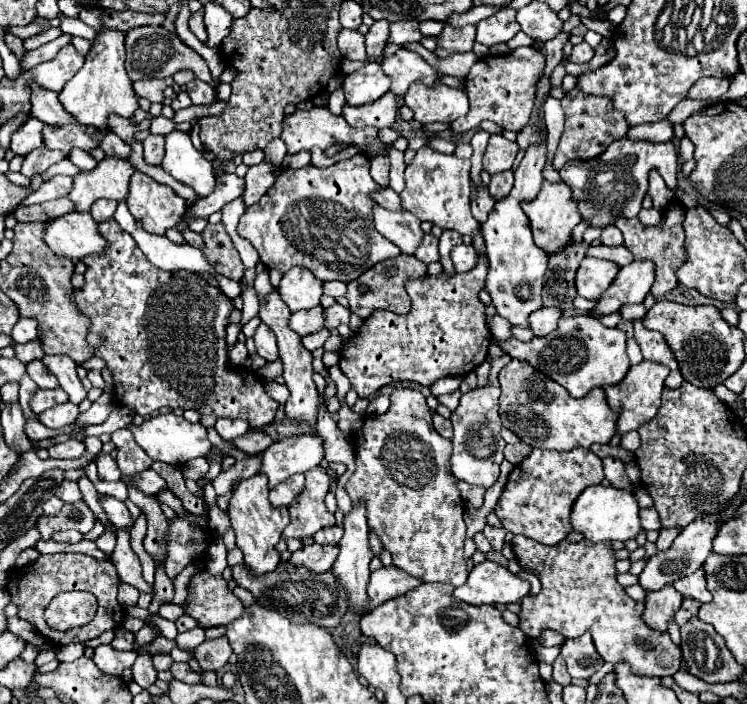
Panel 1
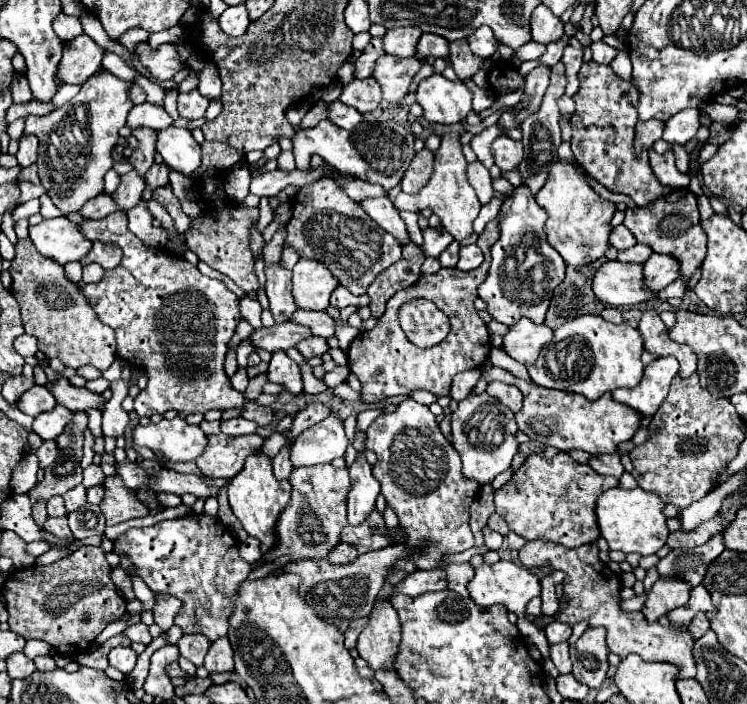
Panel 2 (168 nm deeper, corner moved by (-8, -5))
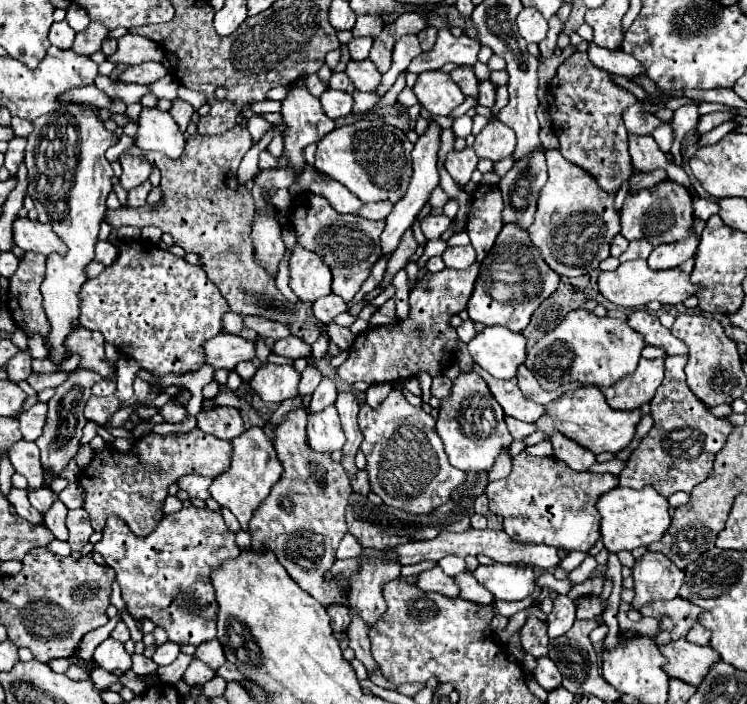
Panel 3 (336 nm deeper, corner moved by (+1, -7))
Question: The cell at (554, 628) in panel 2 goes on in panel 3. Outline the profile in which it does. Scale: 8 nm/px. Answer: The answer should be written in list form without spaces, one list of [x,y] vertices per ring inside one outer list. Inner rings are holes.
[[[559,595],[553,601],[553,611],[547,617],[549,637],[555,639],[555,637],[567,633],[571,629],[573,621],[575,621],[575,603],[567,595]]]

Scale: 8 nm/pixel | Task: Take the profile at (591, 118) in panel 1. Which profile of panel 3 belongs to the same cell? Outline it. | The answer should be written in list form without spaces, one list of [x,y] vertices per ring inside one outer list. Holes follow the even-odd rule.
[[[575,51],[557,69],[547,85],[553,95],[549,117],[557,135],[561,155],[593,175],[599,187],[607,193],[617,193],[621,183],[631,175],[631,157],[627,151],[627,129],[621,123],[621,111],[633,103],[633,93],[615,85],[607,71],[593,67],[587,53]]]

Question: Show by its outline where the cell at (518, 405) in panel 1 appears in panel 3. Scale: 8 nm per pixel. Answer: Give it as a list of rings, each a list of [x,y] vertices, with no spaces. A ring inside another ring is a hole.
[[[591,385],[591,387],[577,389],[577,391],[569,391],[569,393],[561,395],[559,399],[551,401],[547,405],[547,413],[535,425],[539,431],[545,431],[547,437],[553,431],[561,431],[563,435],[569,435],[569,439],[581,443],[595,455],[605,453],[605,451],[617,455],[619,451],[629,447],[631,439],[635,437],[635,427],[637,427],[639,419],[641,419],[641,409],[633,409],[633,411],[611,409],[605,401],[603,391],[599,387]]]

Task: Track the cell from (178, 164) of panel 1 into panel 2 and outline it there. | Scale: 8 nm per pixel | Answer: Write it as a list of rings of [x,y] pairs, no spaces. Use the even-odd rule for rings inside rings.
[[[168,127],[158,133],[156,149],[160,151],[164,163],[178,171],[184,177],[192,177],[202,163],[200,145],[192,137],[188,129],[182,127]]]

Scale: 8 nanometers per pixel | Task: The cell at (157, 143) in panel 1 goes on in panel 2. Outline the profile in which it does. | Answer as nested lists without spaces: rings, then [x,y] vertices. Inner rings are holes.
[[[154,163],[154,165],[148,169],[148,173],[146,173],[146,183],[148,183],[148,187],[146,187],[144,193],[142,193],[142,199],[150,199],[152,189],[168,185],[168,173],[170,173],[170,167],[168,167],[166,163]]]

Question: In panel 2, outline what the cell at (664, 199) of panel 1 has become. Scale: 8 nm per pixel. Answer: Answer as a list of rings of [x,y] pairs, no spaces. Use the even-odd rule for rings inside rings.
[[[650,149],[648,155],[650,155],[652,171],[658,177],[658,181],[662,181],[662,185],[668,185],[668,187],[674,187],[674,189],[686,189],[690,185],[690,177],[676,169],[672,151],[658,155],[654,149]]]

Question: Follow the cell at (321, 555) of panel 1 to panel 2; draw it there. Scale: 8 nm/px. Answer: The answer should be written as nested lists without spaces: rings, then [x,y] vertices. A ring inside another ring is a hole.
[[[338,543],[334,549],[330,549],[328,553],[328,561],[330,563],[336,563],[336,565],[346,565],[350,561],[354,561],[358,557],[358,551],[354,549],[354,545],[348,545],[348,543]]]

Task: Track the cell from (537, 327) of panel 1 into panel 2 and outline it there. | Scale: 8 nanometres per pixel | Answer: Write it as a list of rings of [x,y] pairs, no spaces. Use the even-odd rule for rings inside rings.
[[[520,319],[504,337],[504,351],[520,363],[534,363],[542,347],[550,343],[552,337],[554,331],[548,325],[536,325],[530,319]]]

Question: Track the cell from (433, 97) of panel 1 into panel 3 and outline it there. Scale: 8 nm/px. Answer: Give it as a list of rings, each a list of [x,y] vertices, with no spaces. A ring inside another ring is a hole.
[[[439,69],[421,73],[413,91],[431,115],[449,115],[457,105],[465,101],[465,95],[451,79],[451,75]]]

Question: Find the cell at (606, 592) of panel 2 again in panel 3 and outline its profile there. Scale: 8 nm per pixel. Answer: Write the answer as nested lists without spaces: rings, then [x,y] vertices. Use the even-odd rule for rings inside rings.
[[[683,637],[659,647],[659,651],[667,659],[667,675],[681,679],[693,687],[699,687],[711,667],[721,659],[721,655],[713,647],[695,645]]]

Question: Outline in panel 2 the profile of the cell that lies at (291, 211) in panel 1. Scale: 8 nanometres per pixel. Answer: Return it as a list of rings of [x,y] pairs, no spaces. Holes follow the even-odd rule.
[[[320,177],[302,187],[292,203],[294,215],[286,225],[284,245],[292,247],[300,257],[322,257],[326,269],[338,277],[340,285],[354,295],[364,295],[380,271],[394,265],[402,257],[402,247],[394,241],[358,201],[352,201],[346,191],[332,179]]]

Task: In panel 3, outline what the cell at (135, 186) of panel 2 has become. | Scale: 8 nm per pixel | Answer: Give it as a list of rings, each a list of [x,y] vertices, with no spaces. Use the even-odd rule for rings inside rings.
[[[123,153],[119,157],[119,161],[121,161],[121,167],[123,167],[123,175],[119,177],[119,181],[121,181],[121,185],[127,191],[133,189],[133,187],[137,187],[137,185],[141,185],[141,183],[145,183],[149,179],[153,167],[151,167],[151,163],[147,159]]]

